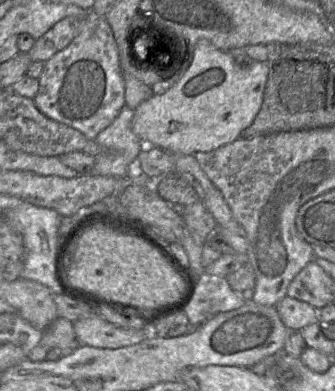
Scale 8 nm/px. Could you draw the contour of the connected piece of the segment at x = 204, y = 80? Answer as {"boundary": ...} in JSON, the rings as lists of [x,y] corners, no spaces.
{"boundary":[[[206,40],[198,41],[192,61],[180,80],[165,93],[153,95],[134,110],[133,132],[146,146],[158,147],[172,154],[194,155],[232,143],[258,114],[269,74],[266,62],[245,60],[243,63],[245,66],[229,52],[217,49]]]}

